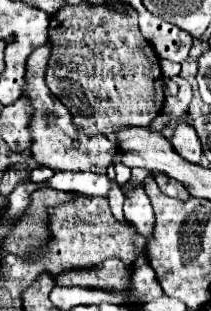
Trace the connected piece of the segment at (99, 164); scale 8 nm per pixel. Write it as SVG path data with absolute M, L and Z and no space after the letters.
M50 40L36 48L30 58L28 58L28 92L26 96L36 104L36 120L32 120L32 136L36 140L32 142L32 158L48 166L52 170L70 170L70 172L94 172L94 174L106 174L112 164L116 164L116 156L120 154L118 142L108 140L106 136L94 136L88 138L78 132L72 124L72 116L52 92L48 92L48 86L44 82L46 66L48 66L48 56L50 56Z

